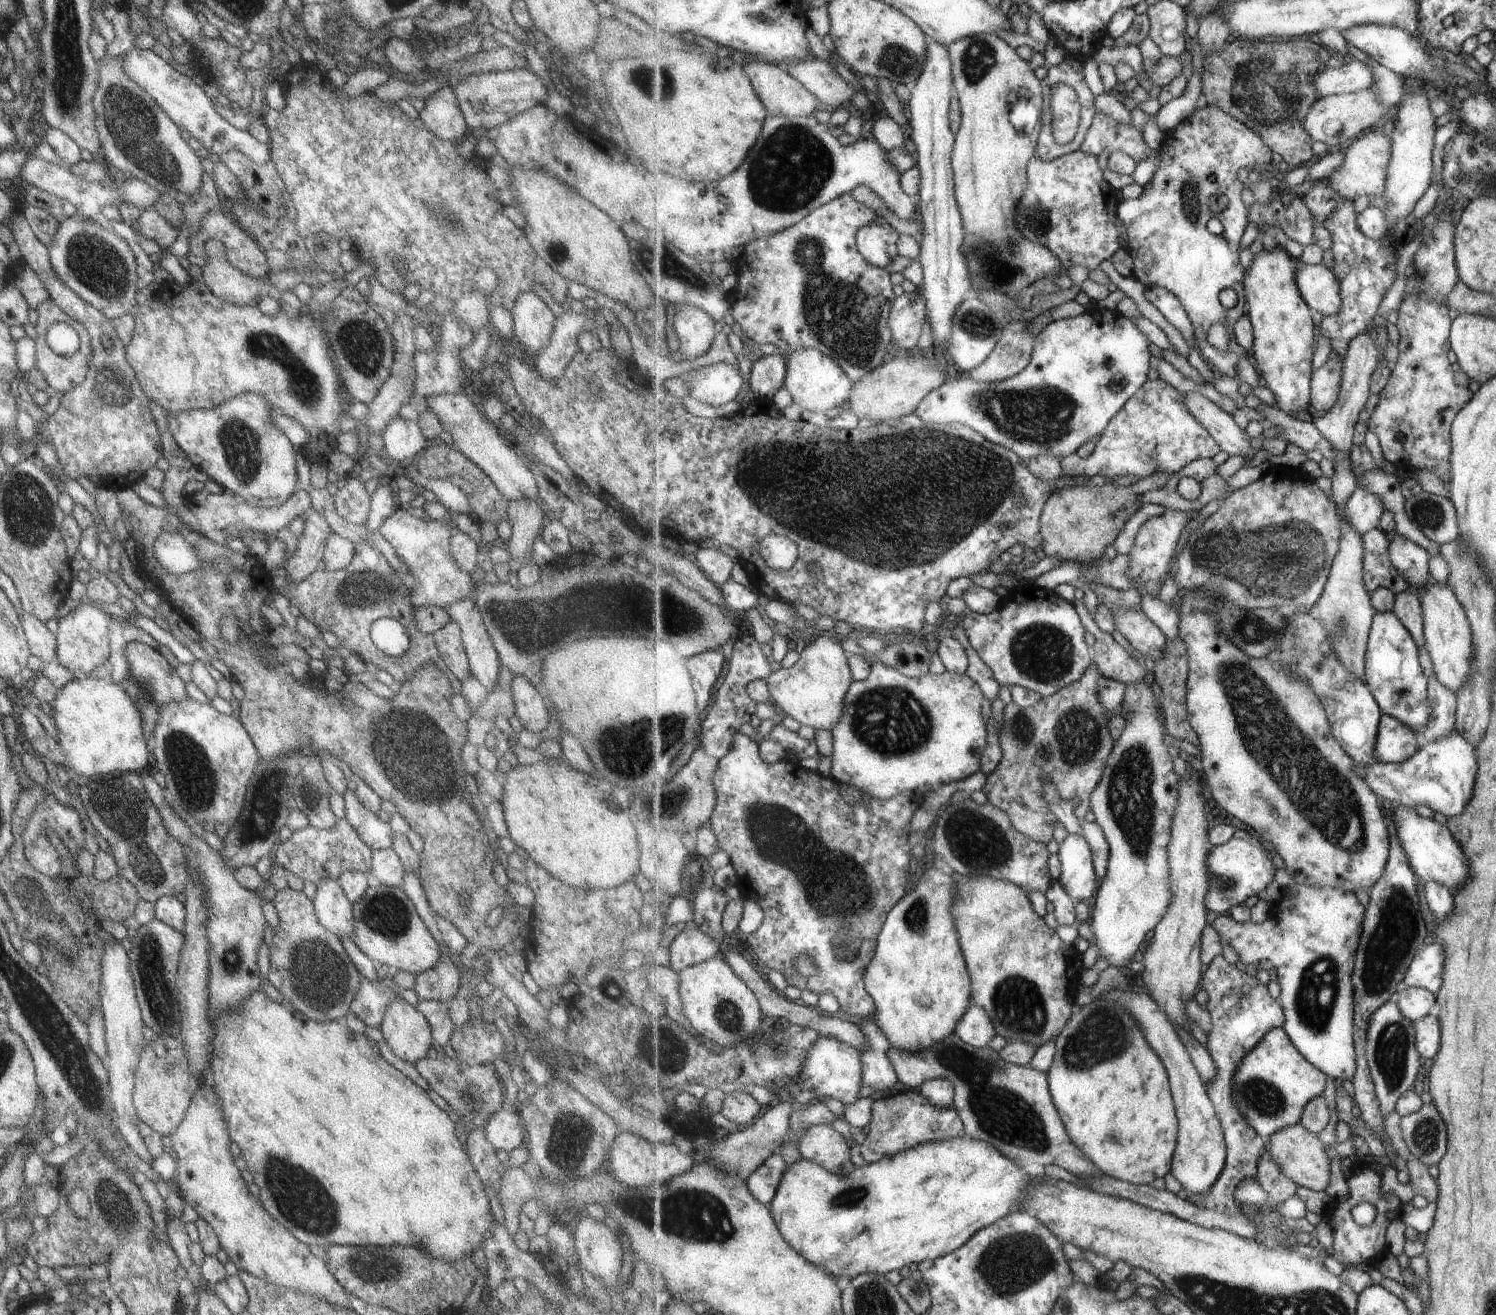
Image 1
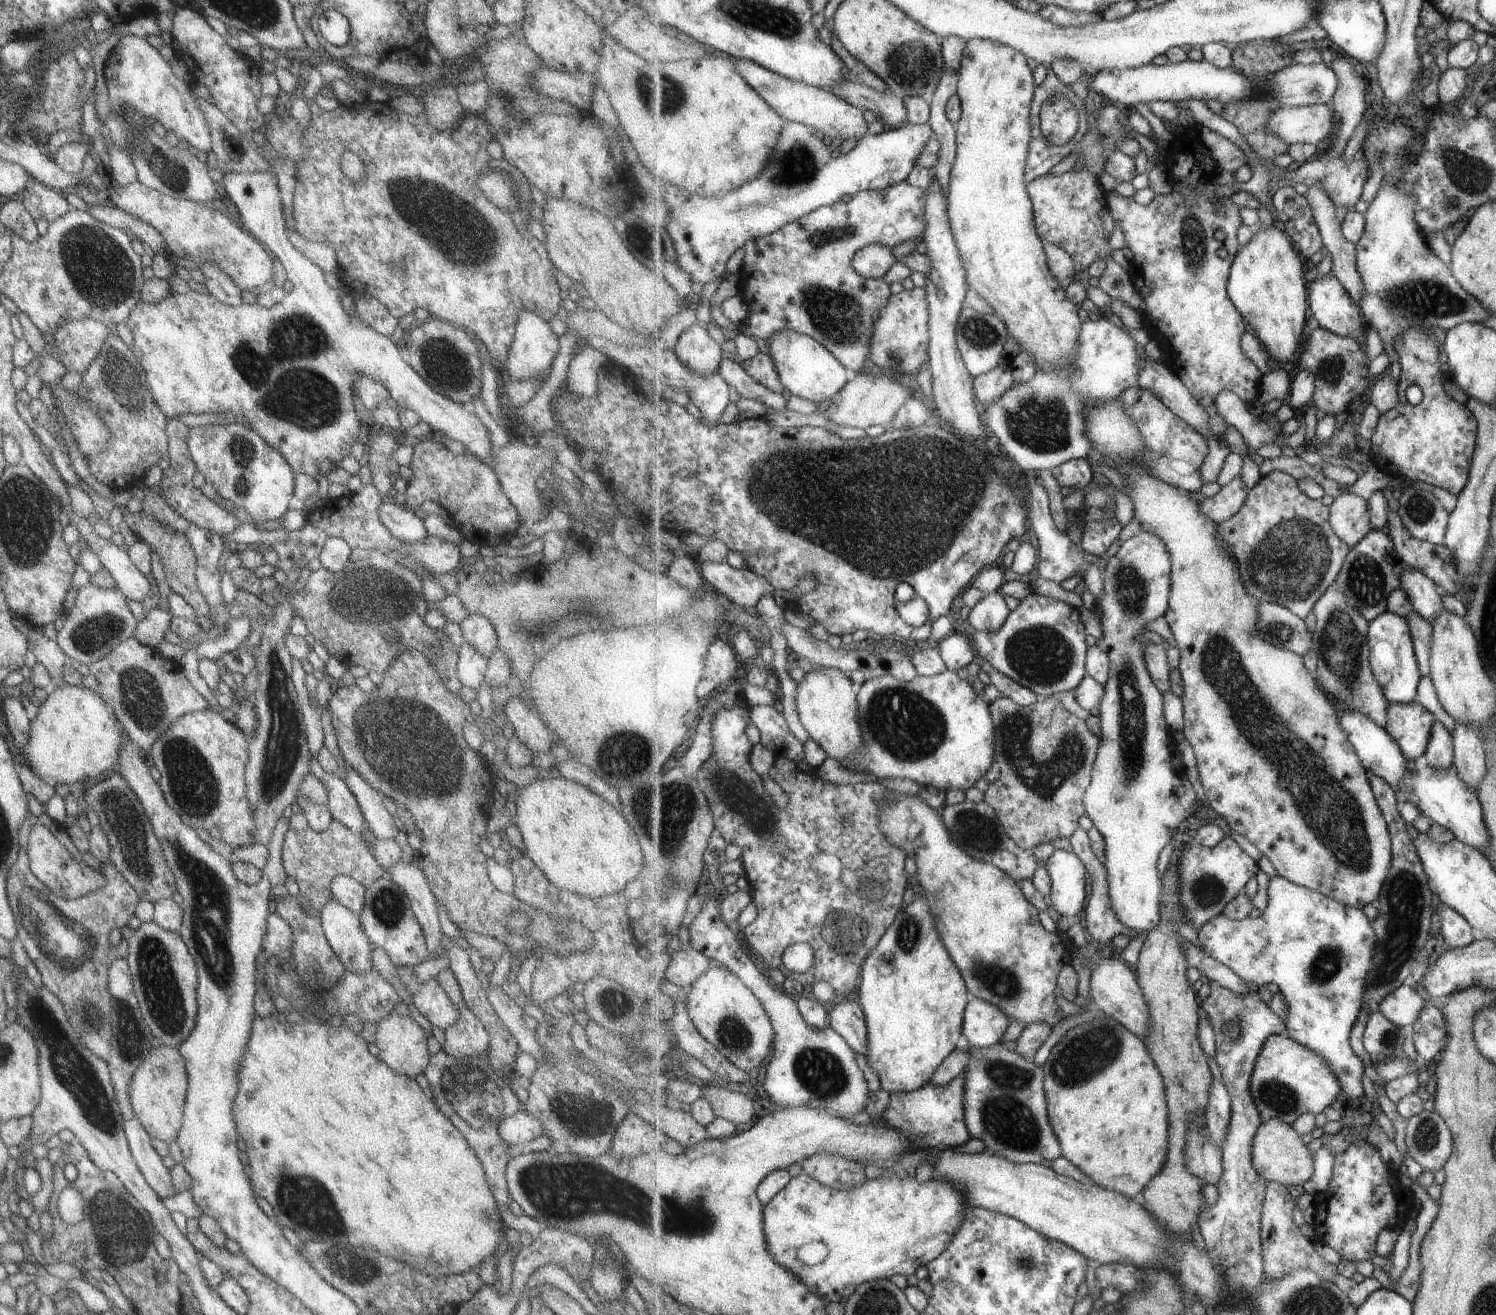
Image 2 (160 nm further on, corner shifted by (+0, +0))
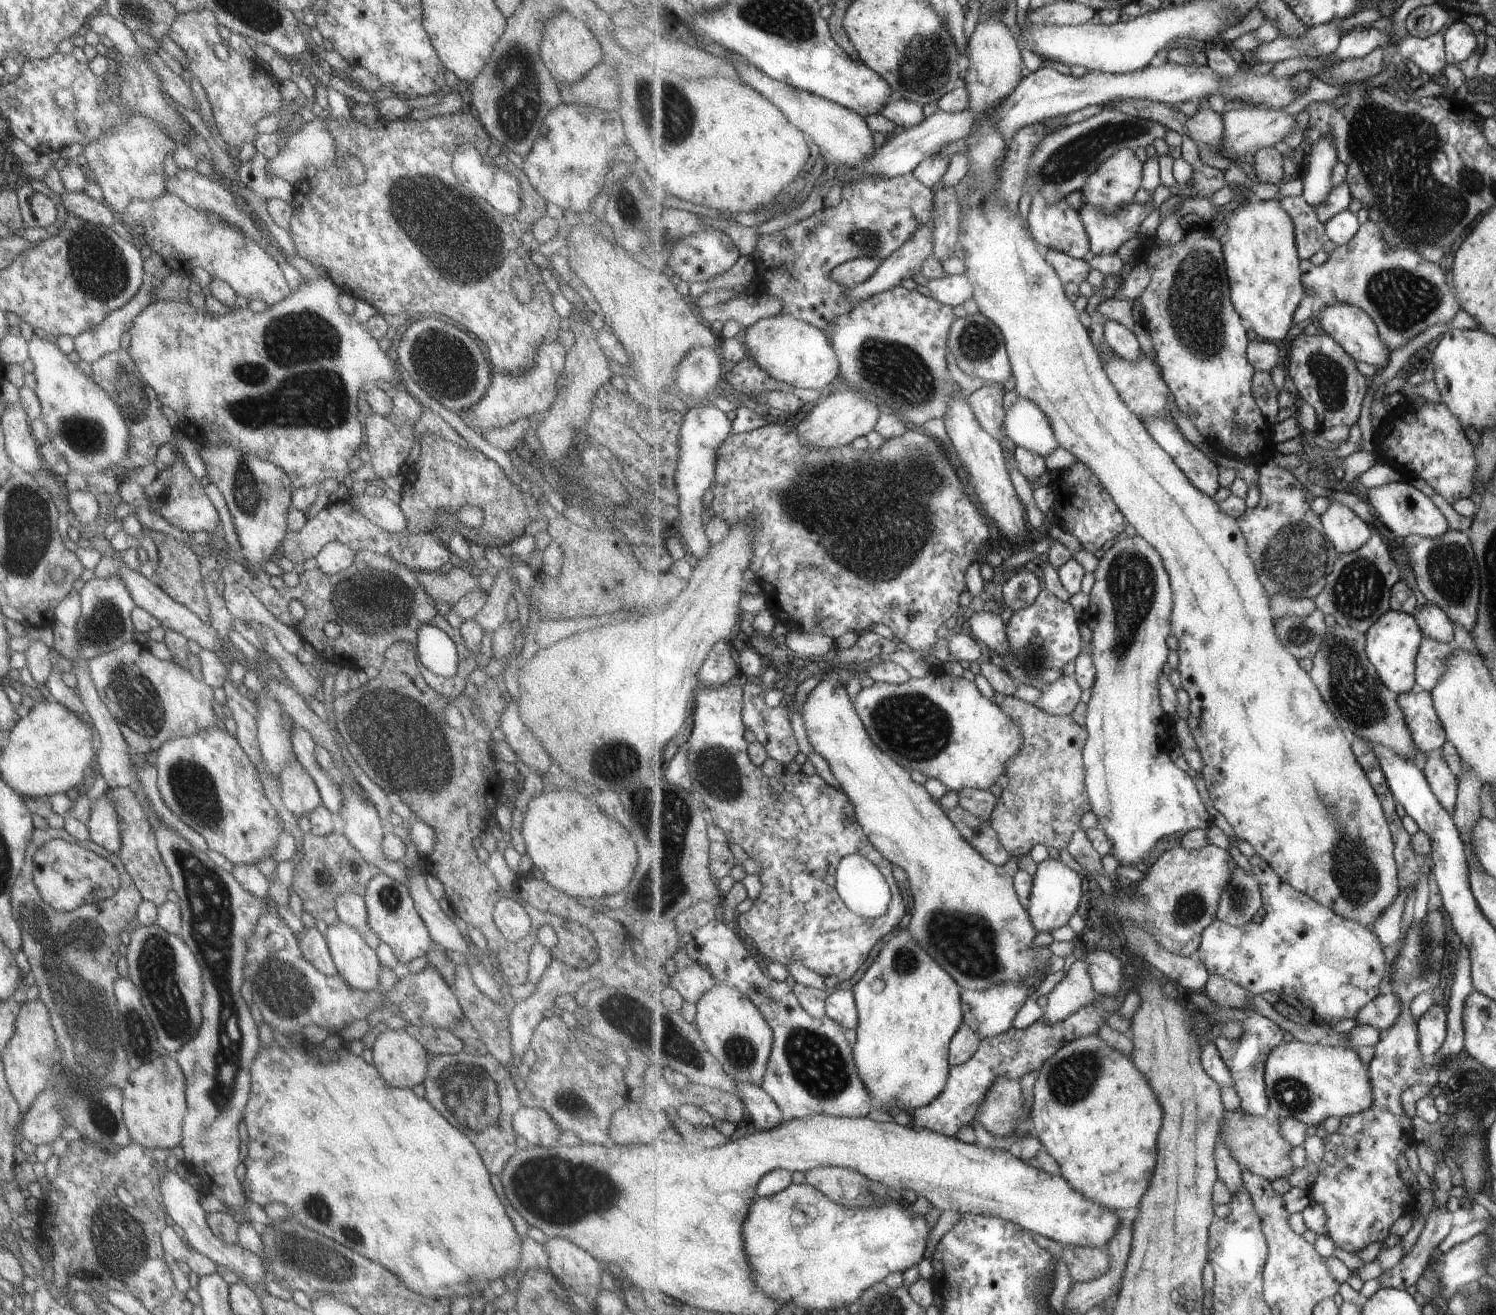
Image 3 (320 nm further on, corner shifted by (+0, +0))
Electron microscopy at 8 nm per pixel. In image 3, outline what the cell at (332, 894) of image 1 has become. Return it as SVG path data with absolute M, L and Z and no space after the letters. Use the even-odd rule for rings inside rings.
M336 918L322 937L337 974L349 988L365 992L378 986L380 968L375 951L365 943L361 931Z

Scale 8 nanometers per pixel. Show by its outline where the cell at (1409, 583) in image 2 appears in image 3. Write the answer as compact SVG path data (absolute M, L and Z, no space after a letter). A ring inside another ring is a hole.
M1426 601L1419 606L1417 613L1413 614L1413 616L1419 623L1421 631L1424 632L1424 636L1435 638L1437 642L1454 643L1455 624L1441 609L1441 606Z

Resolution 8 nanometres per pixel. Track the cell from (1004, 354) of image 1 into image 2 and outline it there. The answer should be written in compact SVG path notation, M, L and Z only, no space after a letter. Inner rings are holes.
M1005 357L1003 362L991 372L974 377L976 395L980 406L989 407L997 402L1014 387L1013 372L1011 372L1010 357Z

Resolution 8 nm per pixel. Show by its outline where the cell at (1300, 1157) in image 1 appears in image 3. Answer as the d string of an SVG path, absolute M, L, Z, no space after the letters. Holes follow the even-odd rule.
M1227 1111L1225 1122L1222 1126L1225 1134L1225 1144L1229 1146L1231 1154L1243 1170L1253 1172L1266 1180L1273 1181L1278 1178L1288 1178L1295 1172L1291 1150L1295 1146L1289 1144L1281 1134L1280 1119L1274 1115L1251 1116L1239 1111Z

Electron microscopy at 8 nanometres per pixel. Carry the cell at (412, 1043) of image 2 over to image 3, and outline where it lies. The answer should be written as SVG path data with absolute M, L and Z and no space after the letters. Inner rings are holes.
M387 1028L370 1050L372 1065L386 1085L411 1089L422 1084L429 1059L421 1044L406 1032Z

